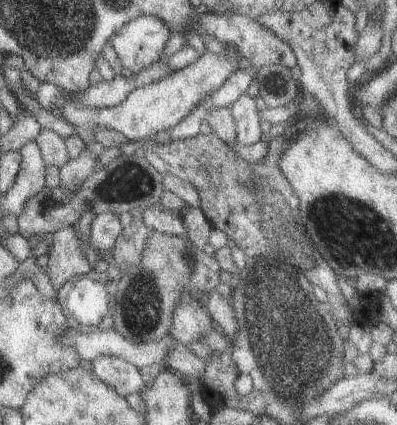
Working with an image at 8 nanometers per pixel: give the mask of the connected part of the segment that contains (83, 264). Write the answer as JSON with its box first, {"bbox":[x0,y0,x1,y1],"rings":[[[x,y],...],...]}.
{"bbox":[43,225,90,290],"rings":[[[68,225],[51,233],[47,265],[43,268],[50,284],[57,290],[68,279],[77,279],[90,271],[84,254],[78,250],[76,226]]]}

